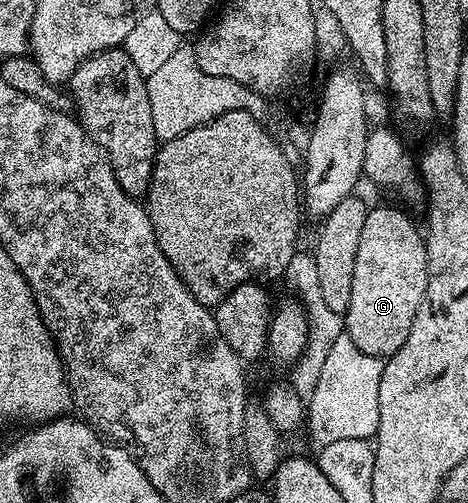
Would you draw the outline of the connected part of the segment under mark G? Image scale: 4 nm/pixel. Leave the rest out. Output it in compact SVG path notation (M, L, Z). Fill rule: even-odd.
M381 205L370 208L363 231L359 238L359 251L355 254L355 276L351 282L351 303L347 303L344 316L344 334L351 342L363 351L364 355L388 359L403 347L407 334L411 332L411 323L415 323L415 315L425 298L429 264L425 250L425 238L422 230L404 213L406 210L388 209Z

